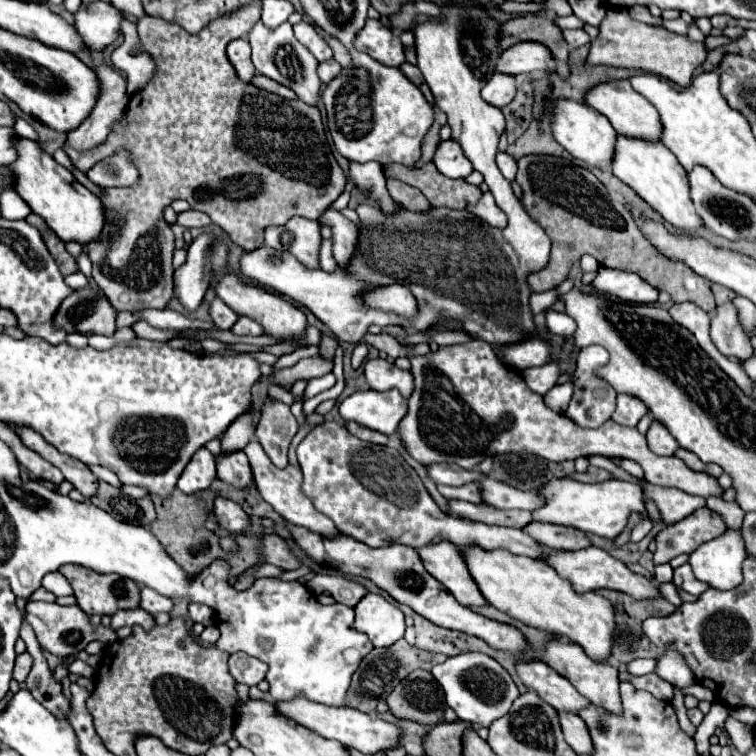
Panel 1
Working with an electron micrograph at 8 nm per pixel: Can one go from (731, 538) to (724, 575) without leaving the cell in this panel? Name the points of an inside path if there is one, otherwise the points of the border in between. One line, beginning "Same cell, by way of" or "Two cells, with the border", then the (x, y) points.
Same cell, by way of (733, 557)

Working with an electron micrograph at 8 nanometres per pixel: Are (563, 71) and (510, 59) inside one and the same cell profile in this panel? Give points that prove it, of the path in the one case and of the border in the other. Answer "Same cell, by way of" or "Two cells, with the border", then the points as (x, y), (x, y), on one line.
Two cells, with the border (544, 47), (547, 48), (549, 52), (551, 52), (551, 56), (554, 56), (555, 62), (553, 64)

